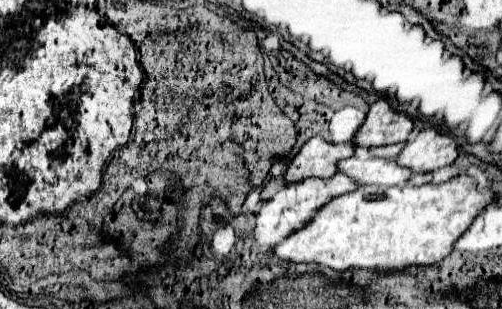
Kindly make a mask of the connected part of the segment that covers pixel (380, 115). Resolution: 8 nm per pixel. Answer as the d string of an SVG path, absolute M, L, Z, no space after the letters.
M382 97L374 105L370 105L368 117L358 129L354 143L358 147L380 147L402 143L408 139L412 129L414 129L412 117L392 109L388 99Z

